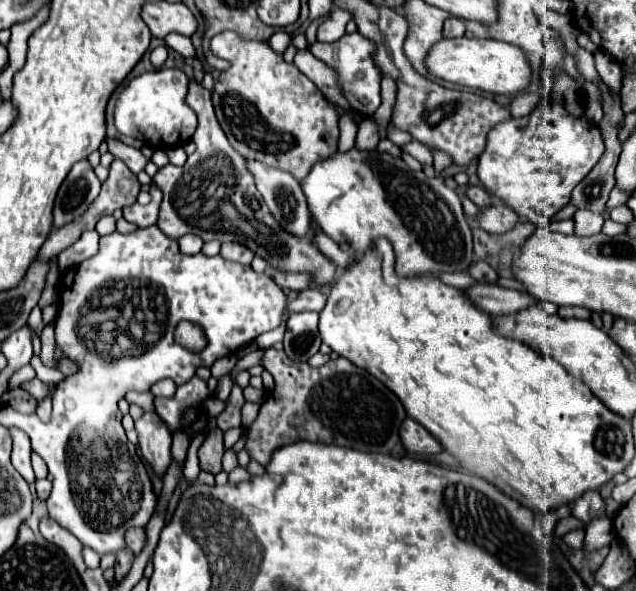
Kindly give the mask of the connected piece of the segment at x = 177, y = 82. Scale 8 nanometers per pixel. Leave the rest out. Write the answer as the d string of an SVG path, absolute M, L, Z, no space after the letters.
M158 69L142 73L132 79L128 87L120 93L114 111L116 129L122 135L132 135L154 147L176 147L192 139L198 119L194 109L184 101L188 93L188 77L180 69Z

